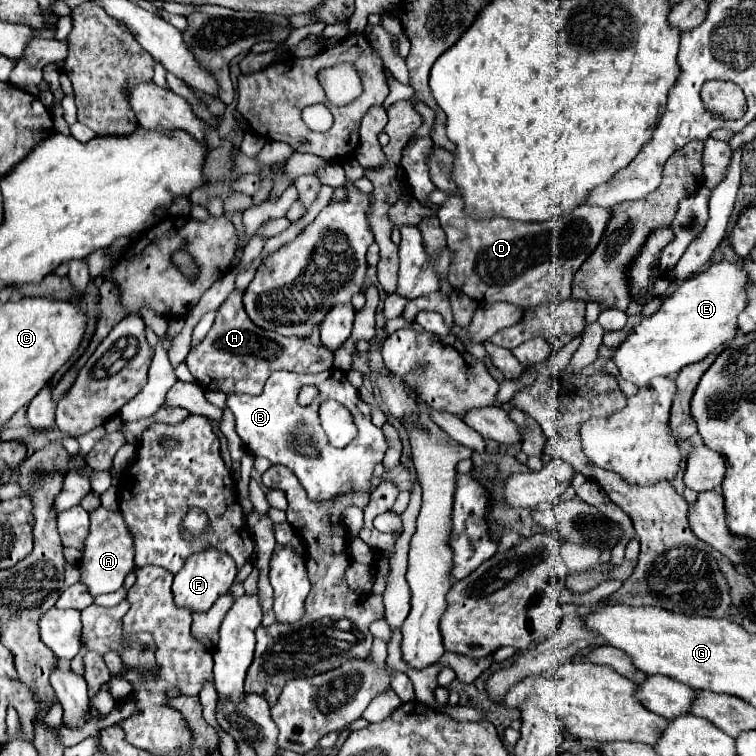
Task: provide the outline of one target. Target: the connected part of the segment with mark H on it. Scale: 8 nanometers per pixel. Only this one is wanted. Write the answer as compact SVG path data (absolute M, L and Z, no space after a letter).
M233 291L229 299L217 309L217 317L213 327L209 329L203 343L193 349L185 363L191 371L191 375L207 389L207 391L223 391L227 395L231 393L247 393L247 395L259 395L263 391L265 379L277 371L297 371L297 373L319 373L333 367L331 351L321 345L311 345L303 339L283 337L273 331L263 331L257 327L249 315L245 313L245 307L241 303L241 291Z

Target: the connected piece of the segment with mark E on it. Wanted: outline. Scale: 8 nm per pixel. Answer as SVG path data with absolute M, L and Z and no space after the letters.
M721 261L711 265L687 281L667 297L659 311L651 317L643 317L639 325L627 335L627 339L613 349L611 361L619 369L619 377L643 387L657 375L675 375L685 365L705 359L719 345L725 345L737 333L737 315L745 309L745 283L749 283L745 271L739 265Z

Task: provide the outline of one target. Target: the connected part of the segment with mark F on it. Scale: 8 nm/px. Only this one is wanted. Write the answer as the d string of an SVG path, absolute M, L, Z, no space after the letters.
M201 551L197 555L191 555L183 569L175 575L175 581L173 581L173 601L177 607L183 607L183 609L189 609L191 613L203 613L203 611L209 611L213 607L213 603L229 593L229 587L233 583L237 575L237 569L235 569L235 563L233 559L229 559L229 555L221 555L221 551Z

